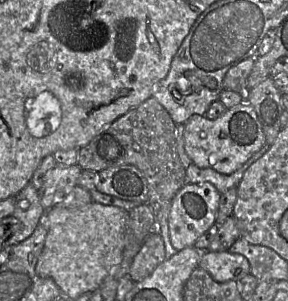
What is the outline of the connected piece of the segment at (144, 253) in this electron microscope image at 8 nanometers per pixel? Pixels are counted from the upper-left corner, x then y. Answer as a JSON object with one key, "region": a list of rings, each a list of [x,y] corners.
{"region":[[[152,232],[134,257],[128,276],[134,282],[141,281],[148,277],[165,259],[165,247],[162,237],[159,233]]]}

